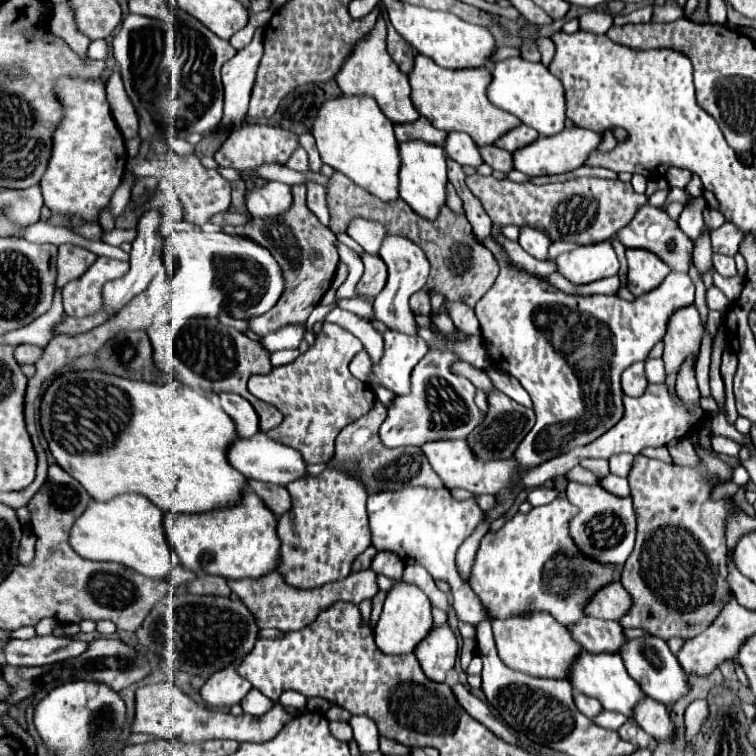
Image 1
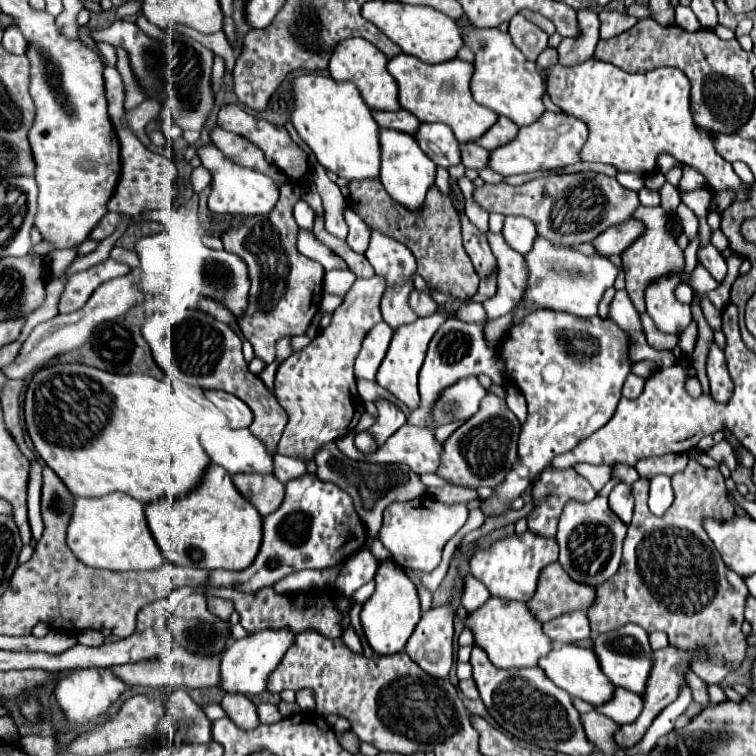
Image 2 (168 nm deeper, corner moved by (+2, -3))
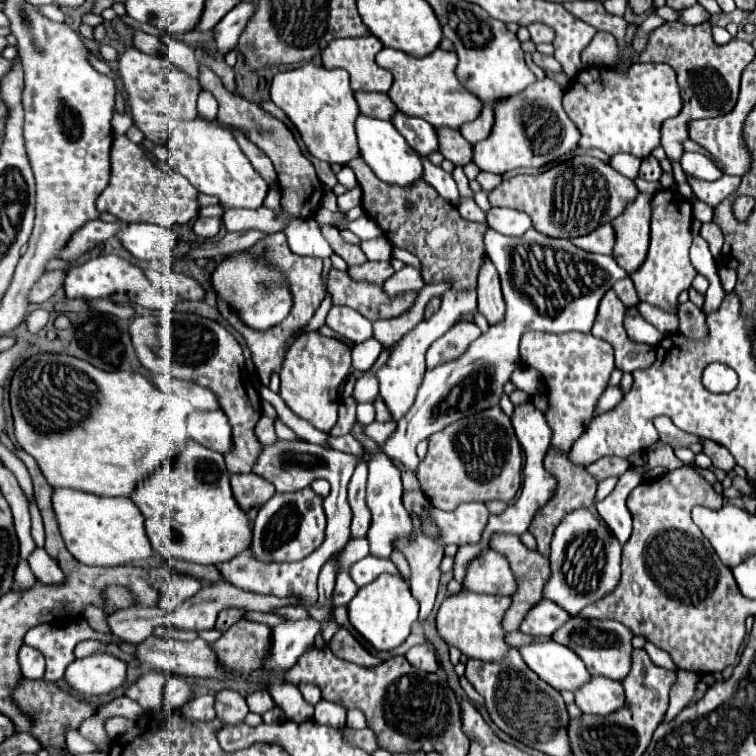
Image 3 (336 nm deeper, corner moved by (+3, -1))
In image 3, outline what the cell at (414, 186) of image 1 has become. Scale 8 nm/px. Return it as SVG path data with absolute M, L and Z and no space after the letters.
M359 115L355 129L357 129L357 141L361 143L361 157L363 157L365 163L369 163L371 171L373 171L381 181L385 181L385 183L389 183L389 185L397 185L397 187L409 187L409 185L413 185L415 181L423 179L421 155L415 153L413 149L409 149L409 143L407 143L405 137L395 129L393 123Z

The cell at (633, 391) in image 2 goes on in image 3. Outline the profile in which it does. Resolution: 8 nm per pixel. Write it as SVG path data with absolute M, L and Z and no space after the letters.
M621 385L609 387L609 389L601 395L601 409L597 409L597 411L599 411L597 415L601 415L601 413L613 409L621 399L623 399L623 389L621 389Z

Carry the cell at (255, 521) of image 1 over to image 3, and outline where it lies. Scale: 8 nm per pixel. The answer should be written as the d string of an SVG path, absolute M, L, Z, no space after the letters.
M189 441L189 445L183 449L181 457L173 461L173 465L165 465L145 481L145 485L139 485L131 499L141 509L145 517L145 531L147 537L157 553L161 553L167 561L181 559L187 563L201 563L201 565L219 565L223 561L231 561L235 555L249 549L253 539L253 527L249 521L249 515L237 505L231 485L229 485L229 471L225 467L225 459L219 453L213 453L211 449L205 449L203 445L197 445L195 441Z

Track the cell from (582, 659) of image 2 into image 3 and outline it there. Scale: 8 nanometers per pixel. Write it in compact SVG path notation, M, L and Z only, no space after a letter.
M555 641L523 645L519 647L519 653L531 671L559 691L577 691L591 681L581 657Z

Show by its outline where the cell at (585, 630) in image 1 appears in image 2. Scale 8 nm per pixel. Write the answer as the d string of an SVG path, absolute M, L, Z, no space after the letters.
M572 611L544 623L542 631L556 643L574 643L590 637L590 623L584 611Z

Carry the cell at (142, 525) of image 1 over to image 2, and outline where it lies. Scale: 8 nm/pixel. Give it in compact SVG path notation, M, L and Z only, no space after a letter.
M124 493L100 499L76 497L68 525L68 547L88 567L110 571L152 571L162 565L162 551L156 545L144 517L144 505Z

